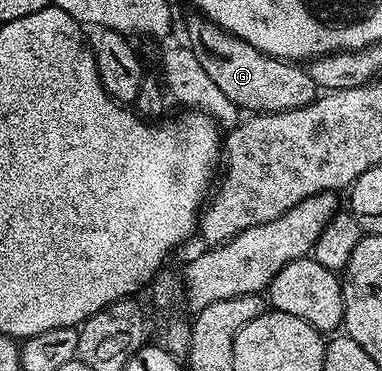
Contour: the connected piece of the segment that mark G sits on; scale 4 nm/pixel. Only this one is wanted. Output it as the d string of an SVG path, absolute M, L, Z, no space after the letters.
M205 17L197 18L192 20L186 27L186 35L190 38L188 46L199 58L205 72L212 77L213 81L216 81L217 88L239 109L245 109L250 113L294 111L297 107L307 107L307 105L314 102L316 84L312 81L309 70L305 66L294 61L275 59L272 55L266 55L262 51L258 51L251 43L245 43L243 39L237 39L236 36L225 31L222 27L217 27L212 20Z

